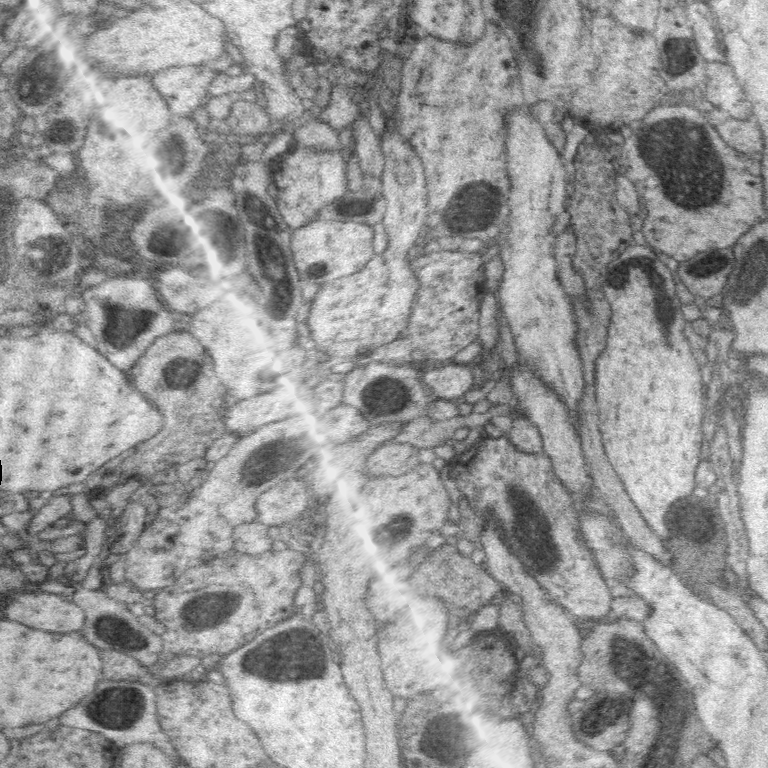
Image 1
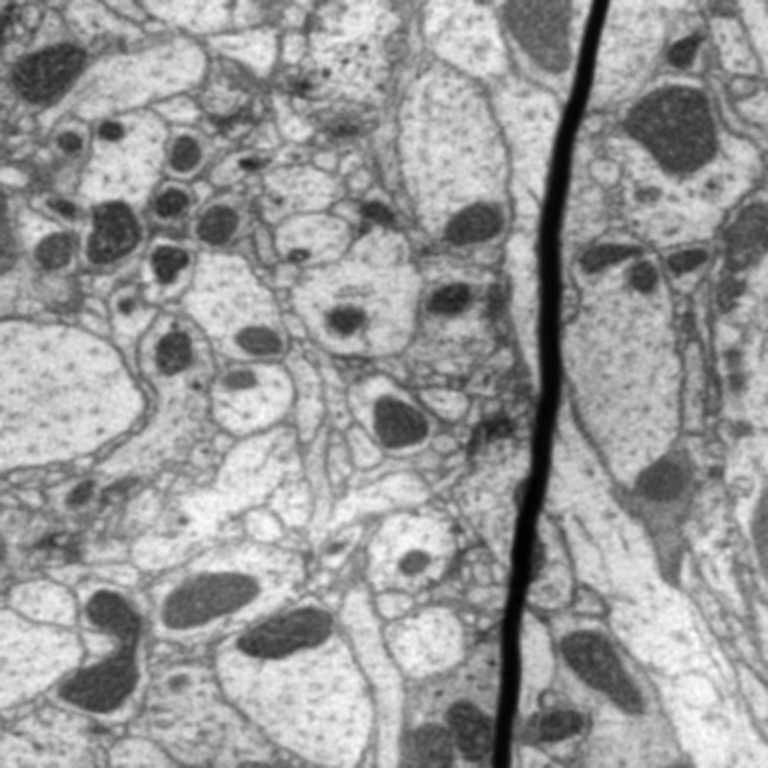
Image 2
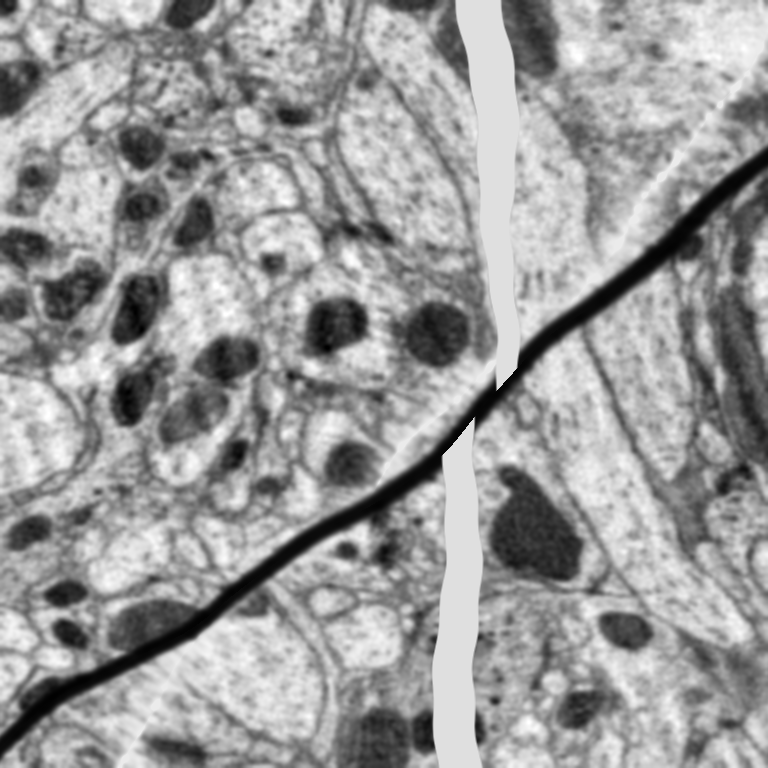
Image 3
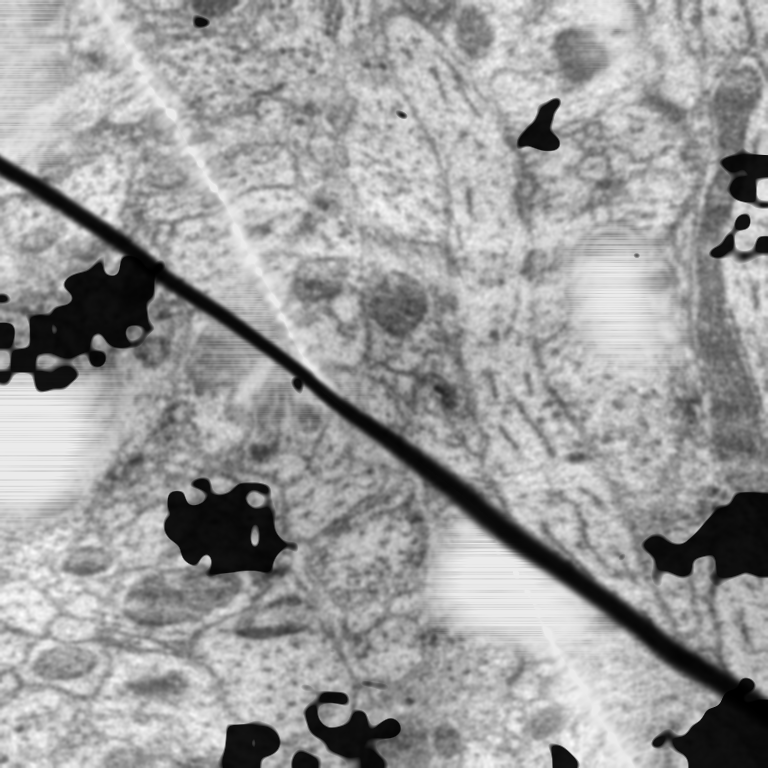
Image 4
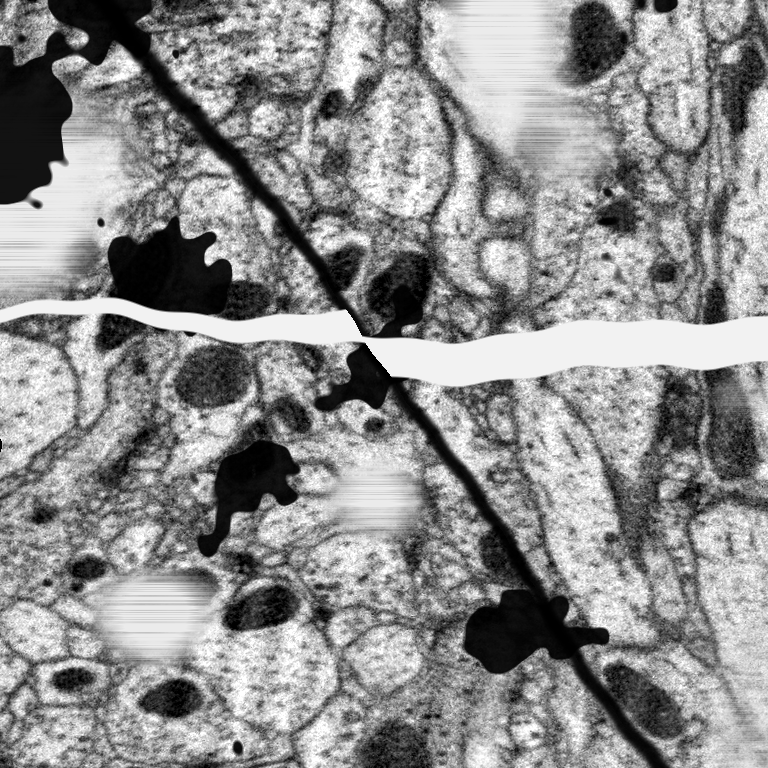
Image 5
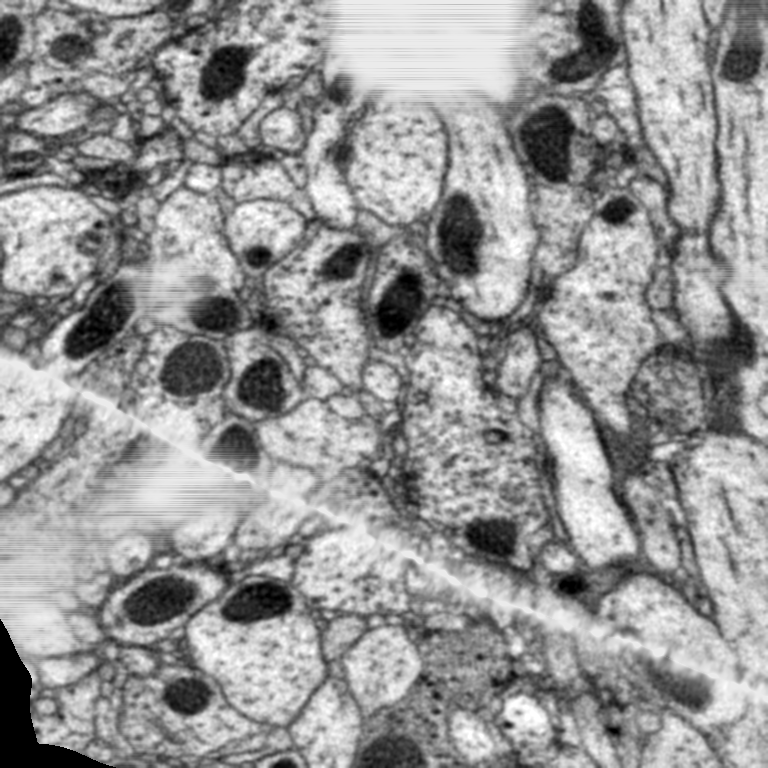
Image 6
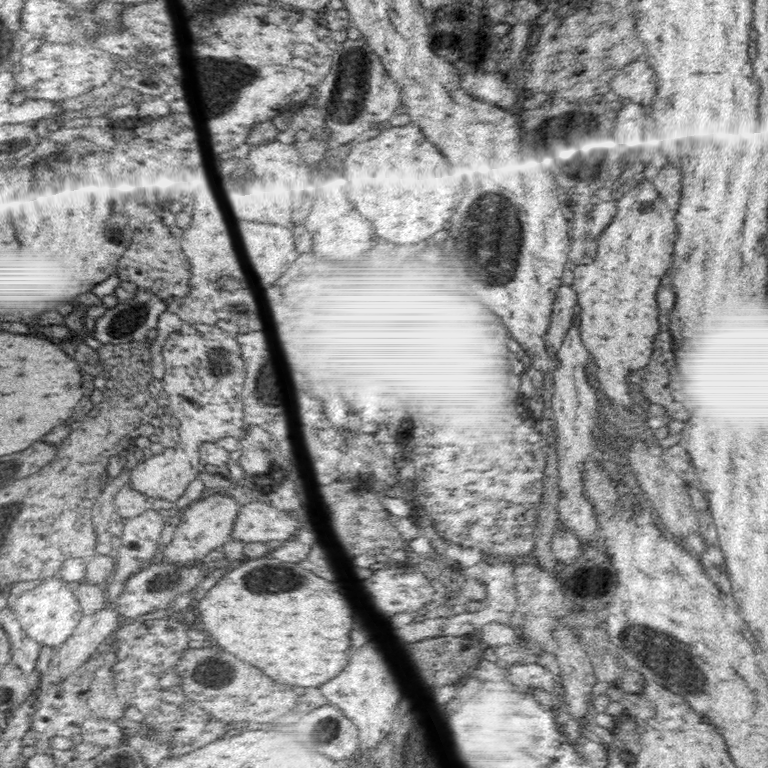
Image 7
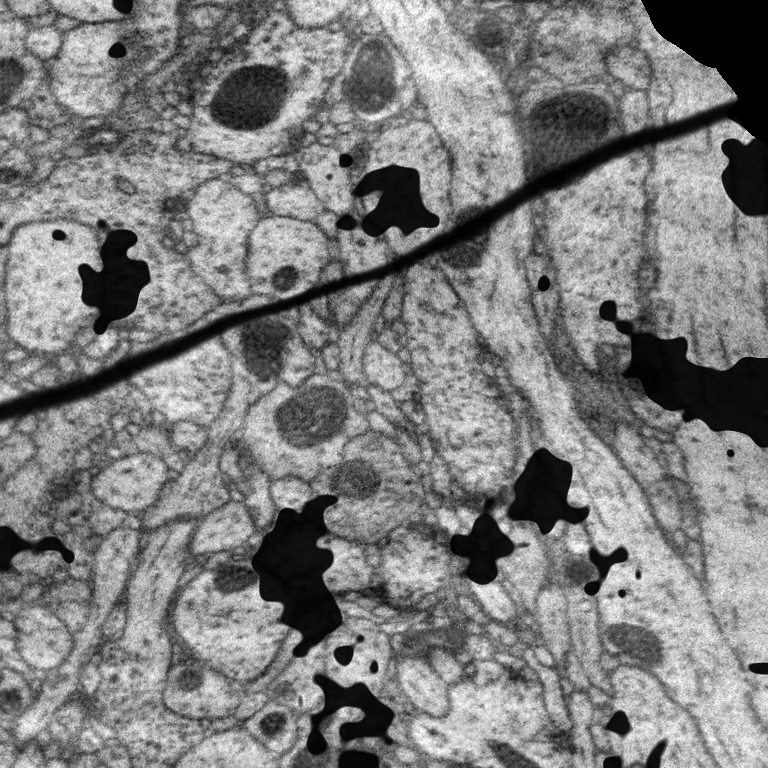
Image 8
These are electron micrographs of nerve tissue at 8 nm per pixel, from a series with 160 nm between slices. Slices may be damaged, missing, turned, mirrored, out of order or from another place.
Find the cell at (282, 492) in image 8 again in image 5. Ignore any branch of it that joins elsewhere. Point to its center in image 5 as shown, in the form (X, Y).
(317, 478)

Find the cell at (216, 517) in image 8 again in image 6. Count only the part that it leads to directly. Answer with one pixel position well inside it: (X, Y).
(272, 525)

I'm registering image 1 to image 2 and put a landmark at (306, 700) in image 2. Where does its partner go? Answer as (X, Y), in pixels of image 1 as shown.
(294, 711)

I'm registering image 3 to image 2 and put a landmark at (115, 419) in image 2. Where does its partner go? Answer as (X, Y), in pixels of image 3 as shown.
(80, 459)

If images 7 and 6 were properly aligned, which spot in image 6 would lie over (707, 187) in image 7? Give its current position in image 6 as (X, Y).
(677, 182)

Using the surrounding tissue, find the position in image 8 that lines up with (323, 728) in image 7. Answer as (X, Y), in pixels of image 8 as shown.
(264, 736)

